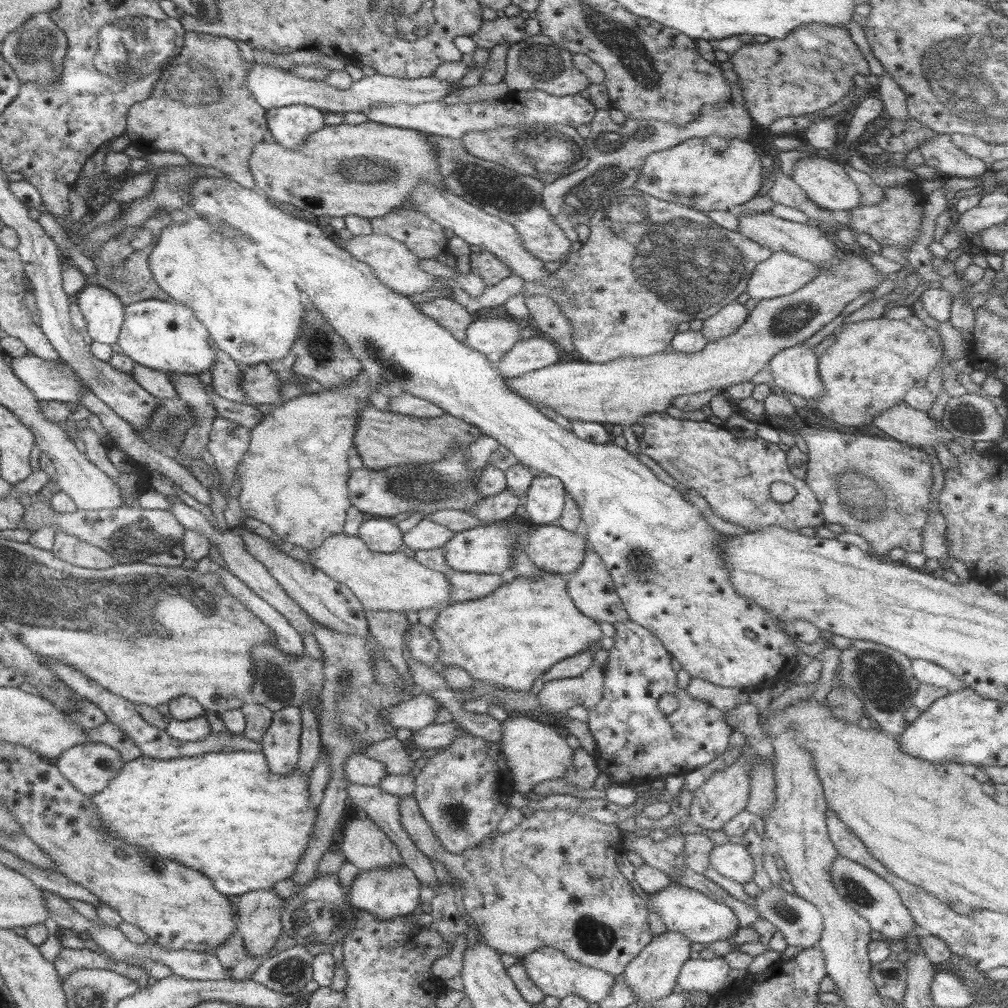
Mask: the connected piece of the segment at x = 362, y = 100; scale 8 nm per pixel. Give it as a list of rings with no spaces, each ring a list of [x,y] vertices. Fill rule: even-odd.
[[[257,63],[252,65],[253,67],[246,77],[246,88],[250,89],[251,95],[254,95],[254,98],[265,109],[304,104],[317,108],[326,114],[362,113],[379,102],[385,102],[389,105],[399,102],[416,105],[423,102],[442,101],[452,90],[464,88],[459,84],[459,81],[456,83],[456,81],[438,80],[433,75],[416,79],[403,79],[375,73],[372,76],[365,75],[360,81],[353,81],[346,90],[342,90],[330,86],[326,81],[306,80],[270,65],[258,65]]]

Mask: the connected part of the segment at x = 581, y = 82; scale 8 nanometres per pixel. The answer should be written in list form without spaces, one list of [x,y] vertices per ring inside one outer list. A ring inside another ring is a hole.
[[[543,33],[526,36],[522,41],[512,44],[508,50],[503,81],[508,85],[510,92],[541,90],[554,96],[578,94],[591,83],[590,79],[574,66],[572,55],[568,49],[556,46]]]

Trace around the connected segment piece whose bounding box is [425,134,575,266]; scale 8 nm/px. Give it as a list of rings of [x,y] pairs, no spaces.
[[[436,134],[425,135],[437,149],[441,148],[437,151],[438,170],[448,191],[488,214],[499,216],[510,223],[520,235],[523,247],[534,258],[544,263],[557,262],[561,266],[568,261],[568,256],[574,252],[575,245],[552,220],[549,211],[542,204],[545,181],[541,181],[539,176],[518,174],[492,161],[478,160],[478,157],[470,154],[458,139]]]

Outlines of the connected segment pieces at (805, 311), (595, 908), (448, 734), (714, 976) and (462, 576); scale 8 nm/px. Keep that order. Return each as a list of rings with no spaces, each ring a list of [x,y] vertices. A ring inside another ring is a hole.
[[[843,249],[841,254],[841,259],[834,264],[834,266],[830,266],[830,268],[825,271],[819,271],[819,273],[808,283],[805,284],[800,290],[793,292],[792,294],[786,296],[777,296],[776,298],[769,298],[758,301],[756,307],[749,311],[749,315],[747,318],[747,322],[742,324],[740,328],[736,332],[733,332],[732,335],[725,336],[724,338],[720,338],[718,340],[708,341],[706,346],[699,352],[659,352],[657,354],[653,354],[646,357],[641,356],[622,356],[617,359],[613,359],[610,361],[606,361],[605,363],[591,363],[588,361],[582,361],[579,359],[574,359],[568,362],[556,363],[544,368],[539,368],[538,370],[527,372],[526,374],[521,374],[517,377],[505,377],[505,382],[516,394],[519,394],[522,398],[526,399],[528,402],[534,404],[543,404],[543,406],[547,406],[548,408],[553,408],[554,412],[558,412],[562,416],[568,418],[568,420],[582,420],[586,422],[595,422],[595,423],[610,423],[610,424],[619,424],[622,426],[631,427],[633,424],[640,422],[640,419],[643,416],[646,416],[650,413],[662,412],[666,411],[666,409],[671,405],[671,402],[677,396],[682,396],[682,394],[696,394],[699,392],[706,392],[707,390],[724,390],[728,386],[733,384],[739,384],[742,382],[746,382],[752,380],[753,376],[760,372],[760,370],[765,370],[768,368],[768,364],[770,359],[782,349],[790,348],[791,346],[797,345],[798,343],[803,343],[805,340],[808,340],[812,335],[816,334],[818,330],[822,329],[828,322],[832,322],[834,318],[836,318],[844,307],[847,304],[850,304],[852,300],[858,299],[865,292],[868,293],[870,290],[875,289],[882,280],[886,279],[886,276],[882,277],[878,272],[877,268],[875,268],[870,262],[868,257],[860,258],[859,256],[855,256],[854,253],[850,249]]]
[[[402,797],[400,799],[400,820],[403,824],[404,830],[408,836],[414,841],[420,852],[423,852],[429,859],[442,862],[449,872],[449,876],[457,879],[462,885],[462,904],[466,913],[474,919],[476,929],[479,934],[483,936],[484,943],[491,948],[496,949],[500,954],[508,954],[516,956],[519,959],[526,957],[526,955],[542,949],[542,947],[551,947],[561,951],[567,958],[584,964],[589,968],[596,968],[602,972],[608,972],[616,977],[626,971],[630,960],[634,959],[653,939],[652,932],[648,924],[648,906],[645,900],[642,899],[634,889],[630,886],[628,879],[620,873],[618,865],[616,865],[616,854],[626,853],[625,848],[625,834],[615,824],[604,824],[602,821],[596,820],[592,817],[582,816],[579,812],[554,809],[554,810],[535,810],[530,816],[524,817],[522,822],[509,832],[499,833],[494,839],[490,837],[484,839],[481,844],[474,847],[469,853],[452,854],[448,852],[434,836],[430,825],[424,820],[419,809],[419,804],[415,797]]]
[[[454,722],[449,723],[432,723],[419,730],[414,730],[408,743],[412,743],[423,751],[429,748],[448,747],[456,737],[458,737],[461,726]]]
[[[722,957],[688,959],[676,977],[676,984],[686,992],[701,991],[715,996],[724,988],[730,970]]]
[[[450,569],[445,575],[451,583],[450,605],[483,598],[516,577],[512,569],[502,574],[465,573]]]

